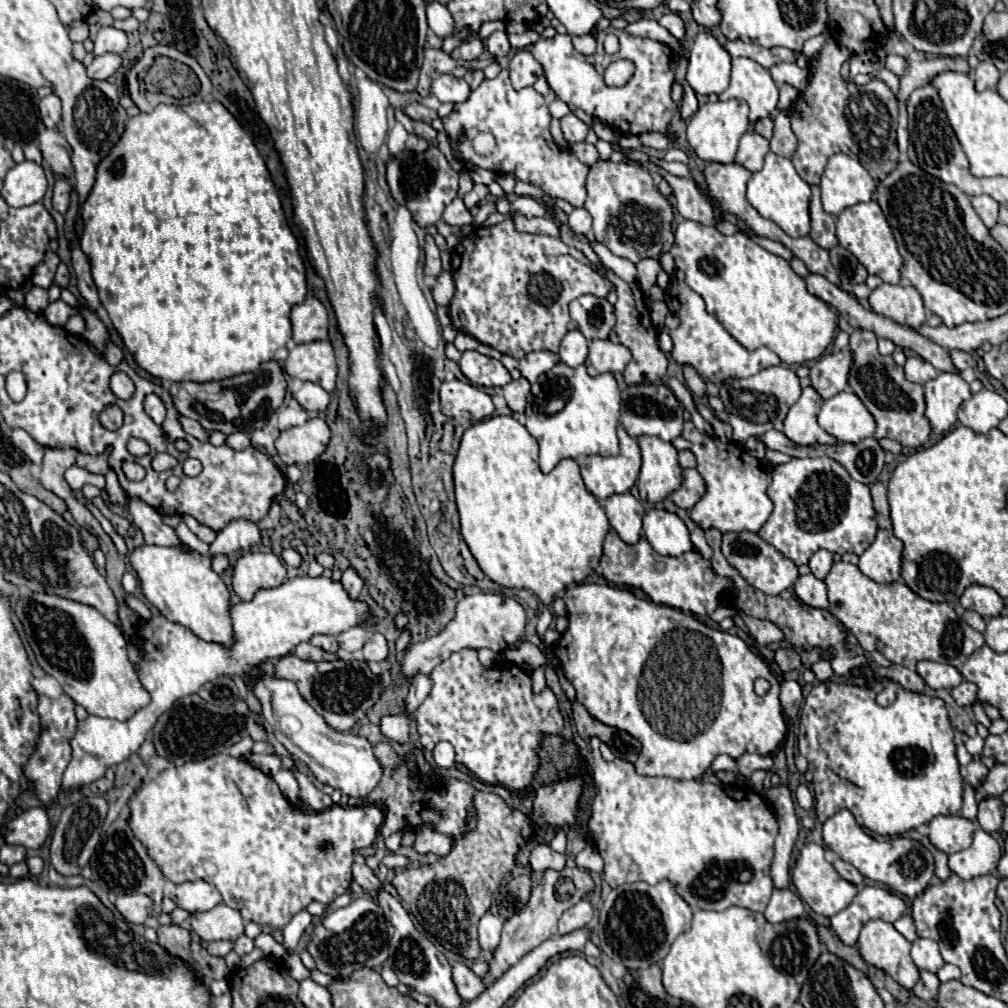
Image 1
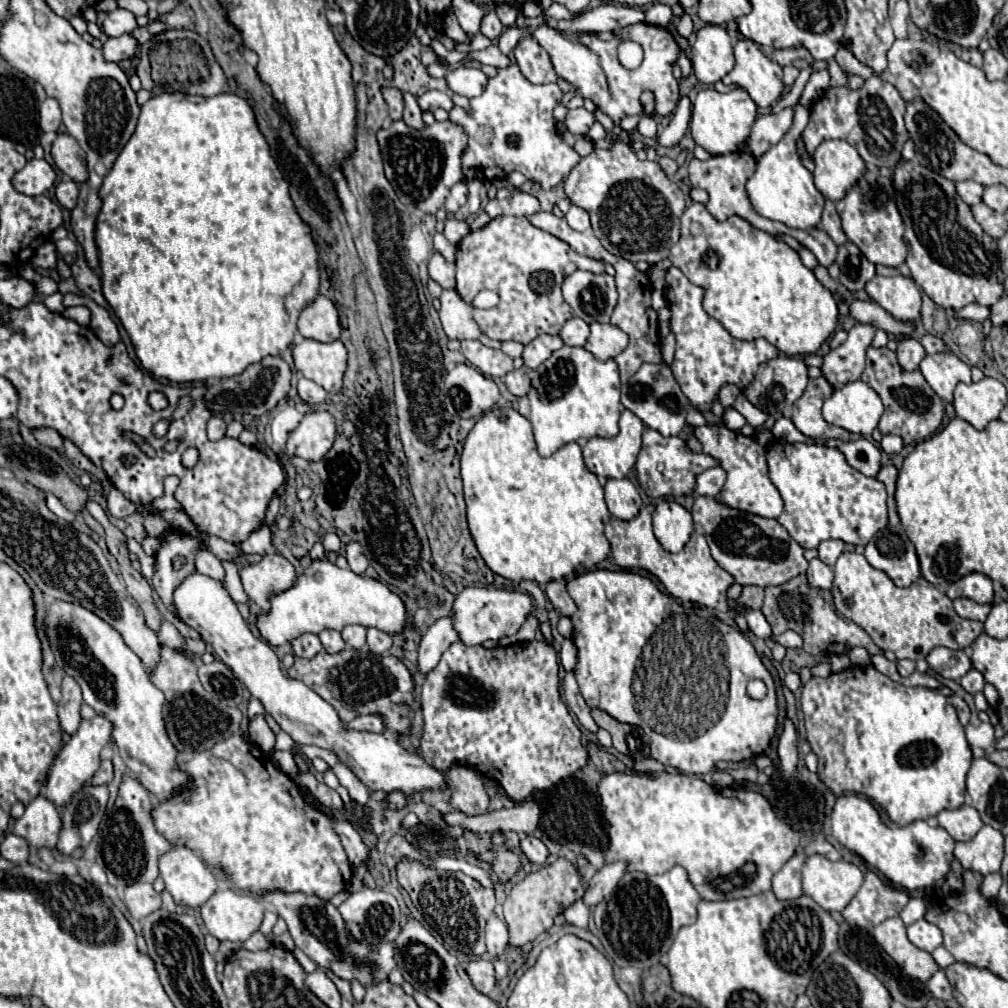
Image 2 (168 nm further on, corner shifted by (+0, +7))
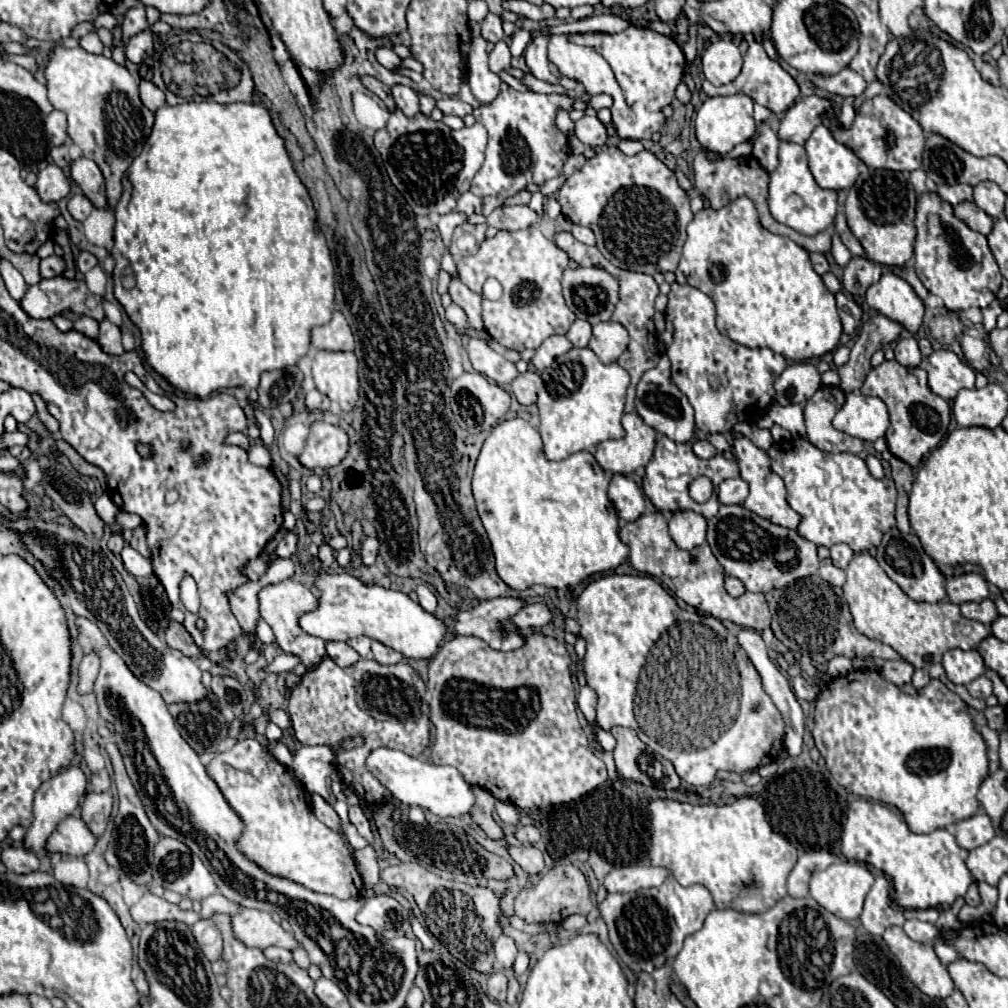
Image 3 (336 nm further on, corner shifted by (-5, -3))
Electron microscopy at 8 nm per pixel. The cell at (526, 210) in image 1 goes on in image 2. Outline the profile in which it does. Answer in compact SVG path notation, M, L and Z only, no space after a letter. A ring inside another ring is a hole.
M520 192L512 198L506 198L506 200L490 200L486 206L484 206L484 212L490 216L490 218L496 218L500 214L508 214L508 216L526 216L530 218L532 214L536 214L540 210L540 202L536 200L536 196L532 194L526 194L526 192Z

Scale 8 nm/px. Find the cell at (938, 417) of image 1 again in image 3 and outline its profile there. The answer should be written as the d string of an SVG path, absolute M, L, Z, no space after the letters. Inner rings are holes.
M935 350L923 358L921 368L929 374L929 388L943 400L955 400L961 388L975 388L975 372L951 350Z

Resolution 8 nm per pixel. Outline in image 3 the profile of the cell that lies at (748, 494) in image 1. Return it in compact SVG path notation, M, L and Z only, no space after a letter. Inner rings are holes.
M739 438L733 444L733 456L735 462L739 464L739 472L741 478L749 484L749 496L745 498L743 506L751 512L755 512L757 516L777 524L777 526L785 526L785 528L797 528L797 522L801 520L801 516L791 510L791 506L785 500L785 484L781 482L781 478L771 470L771 460L767 456L767 452L759 450L749 438Z

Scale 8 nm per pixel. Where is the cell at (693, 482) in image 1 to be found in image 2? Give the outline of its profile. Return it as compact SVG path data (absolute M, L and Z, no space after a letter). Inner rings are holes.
M714 466L714 468L702 472L696 478L696 490L694 490L694 494L698 494L698 496L718 496L722 492L724 482L726 482L724 468Z

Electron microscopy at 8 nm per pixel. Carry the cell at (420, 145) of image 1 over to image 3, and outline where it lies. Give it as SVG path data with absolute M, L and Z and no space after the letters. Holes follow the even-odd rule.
M393 86L391 90L393 90L393 98L395 98L399 110L401 110L407 118L415 118L415 116L421 112L417 92L413 92L413 90L407 88L407 86Z

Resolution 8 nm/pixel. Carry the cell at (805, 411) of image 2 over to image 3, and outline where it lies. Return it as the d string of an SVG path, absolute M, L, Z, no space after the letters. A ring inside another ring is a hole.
M821 386L813 394L813 398L803 408L807 440L819 450L829 454L837 454L837 452L859 454L863 450L863 442L831 426L833 416L841 408L841 398L845 398L845 394L833 386Z

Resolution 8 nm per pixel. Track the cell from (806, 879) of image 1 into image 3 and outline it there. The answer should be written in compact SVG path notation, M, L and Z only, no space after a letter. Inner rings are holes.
M839 862L829 866L827 870L819 870L813 874L809 882L809 896L831 914L837 914L837 918L855 920L863 910L863 900L871 886L873 886L873 874L865 866L859 866L857 862Z

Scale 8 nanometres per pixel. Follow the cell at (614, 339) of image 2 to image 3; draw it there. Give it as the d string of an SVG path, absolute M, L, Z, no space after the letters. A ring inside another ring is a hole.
M601 322L593 326L593 338L589 340L589 348L599 356L601 362L615 362L629 344L627 330L617 322Z

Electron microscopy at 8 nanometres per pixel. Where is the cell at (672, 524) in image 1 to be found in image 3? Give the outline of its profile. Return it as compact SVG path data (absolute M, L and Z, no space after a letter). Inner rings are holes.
M691 510L675 512L669 518L669 536L681 550L693 550L705 542L707 520Z

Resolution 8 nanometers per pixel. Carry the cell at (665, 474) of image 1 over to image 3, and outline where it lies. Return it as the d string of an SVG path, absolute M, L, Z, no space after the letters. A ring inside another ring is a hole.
M659 434L657 436L657 446L655 446L655 452L653 452L653 458L645 466L643 492L647 494L647 498L653 502L653 506L657 510L669 510L669 512L675 512L675 510L693 510L693 512L697 512L697 514L701 514L705 518L711 518L719 510L717 496L713 494L703 504L695 502L689 496L689 484L695 478L699 478L699 476L707 476L713 482L713 486L717 488L723 480L737 478L739 476L739 470L737 470L735 460L727 460L723 454L717 454L715 458L709 458L709 460L701 460L701 458L697 458L693 454L691 444L677 444L677 442L671 442L669 438L665 438L665 436Z

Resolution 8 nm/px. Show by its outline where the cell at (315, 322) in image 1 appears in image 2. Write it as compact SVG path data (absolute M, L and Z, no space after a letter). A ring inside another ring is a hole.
M318 296L298 318L298 332L304 338L318 342L332 342L340 338L340 320L338 310L330 298Z

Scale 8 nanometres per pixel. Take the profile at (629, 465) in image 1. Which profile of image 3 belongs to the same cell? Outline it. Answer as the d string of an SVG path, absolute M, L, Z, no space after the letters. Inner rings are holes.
M637 412L623 416L623 428L627 430L621 440L607 440L595 448L595 460L603 470L613 474L631 474L645 466L655 448L657 432L641 420Z

